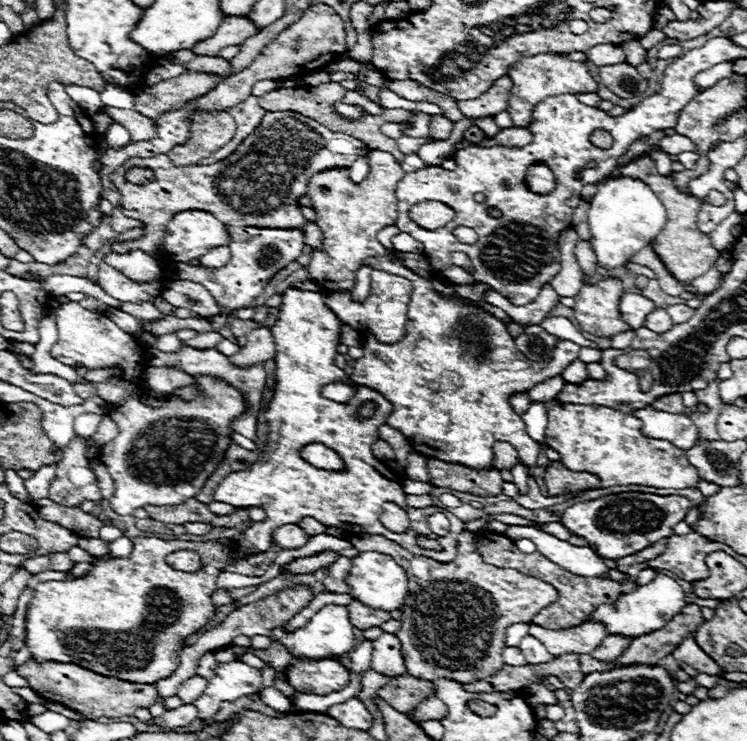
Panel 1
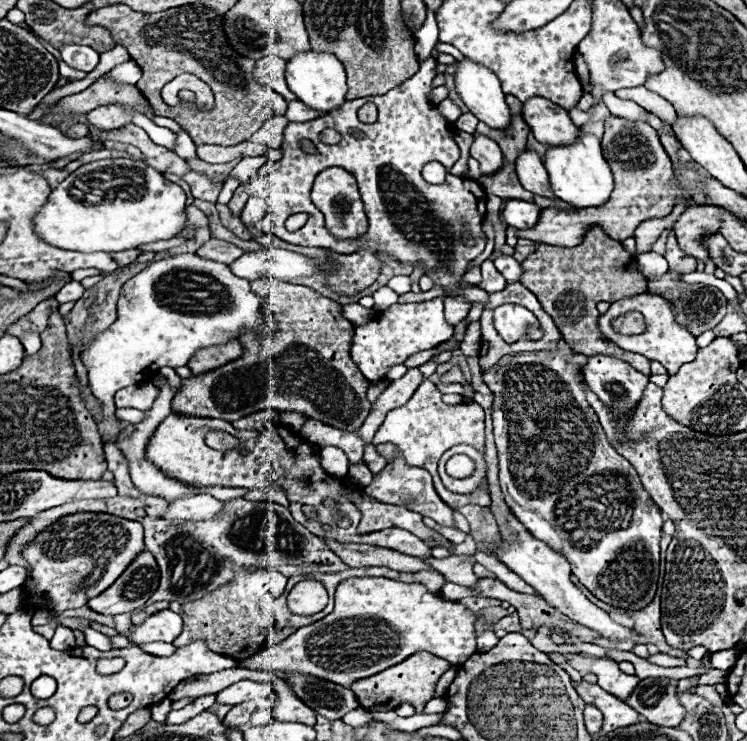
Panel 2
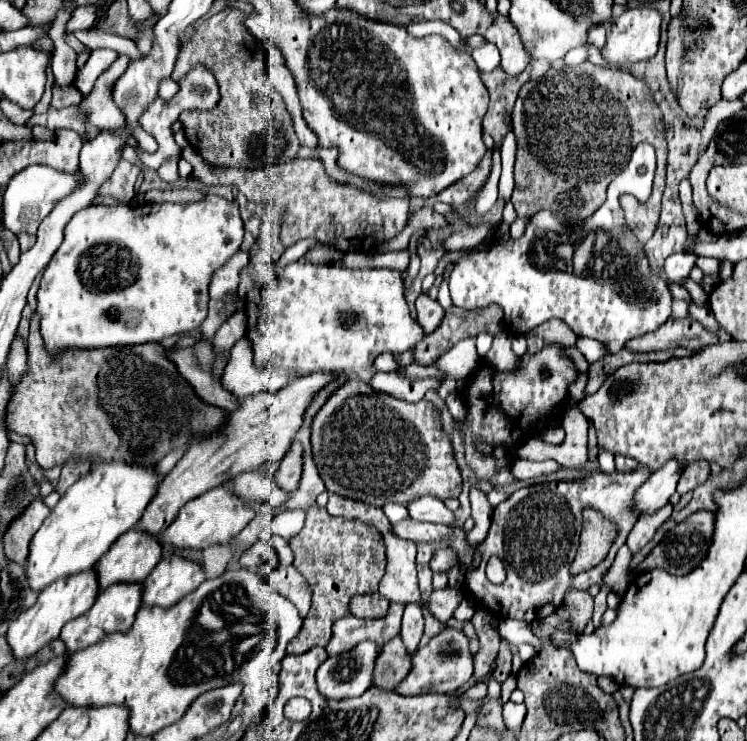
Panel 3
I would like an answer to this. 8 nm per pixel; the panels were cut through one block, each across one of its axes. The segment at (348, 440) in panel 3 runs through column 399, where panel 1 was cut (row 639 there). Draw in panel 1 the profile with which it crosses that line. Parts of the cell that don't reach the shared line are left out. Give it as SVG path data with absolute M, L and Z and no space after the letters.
M472 532L460 536L458 554L448 564L410 554L384 536L356 534L348 540L360 552L372 550L392 556L406 570L408 594L402 608L402 626L396 636L402 646L406 670L422 680L446 678L466 684L466 680L492 676L504 666L502 648L506 628L516 622L532 620L542 608L558 600L558 590L544 580L518 570L484 564L478 556Z

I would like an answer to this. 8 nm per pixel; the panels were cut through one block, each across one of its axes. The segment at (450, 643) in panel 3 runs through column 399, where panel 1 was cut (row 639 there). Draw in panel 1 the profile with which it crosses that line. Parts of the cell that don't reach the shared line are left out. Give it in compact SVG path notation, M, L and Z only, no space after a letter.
M690 634L674 652L672 656L692 668L696 668L698 672L710 674L710 676L724 676L722 668L718 668L718 664L714 664L714 660L710 656L706 656L706 652L702 652L698 648L698 644L694 642L694 636Z

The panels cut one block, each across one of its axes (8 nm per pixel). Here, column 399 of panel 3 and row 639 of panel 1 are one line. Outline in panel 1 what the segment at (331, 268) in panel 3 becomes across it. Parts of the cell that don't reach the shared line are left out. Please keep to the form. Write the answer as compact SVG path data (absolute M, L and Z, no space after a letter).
M328 604L324 608L320 608L306 626L296 628L292 632L286 632L284 628L274 628L270 638L278 644L282 644L292 656L300 656L300 658L332 658L332 656L344 656L352 650L354 646L354 626L348 620L348 610L344 606L336 606L336 604Z

